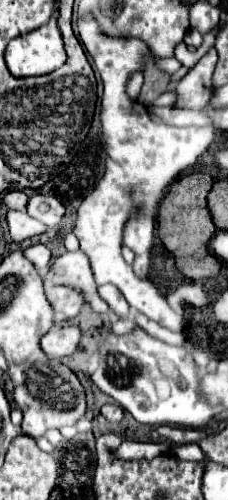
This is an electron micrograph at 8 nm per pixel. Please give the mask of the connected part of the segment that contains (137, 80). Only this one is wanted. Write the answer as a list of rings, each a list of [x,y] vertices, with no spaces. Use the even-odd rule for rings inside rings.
[[[137,72],[130,75],[126,86],[126,92],[128,96],[130,96],[130,98],[138,98],[143,83],[143,75]]]

